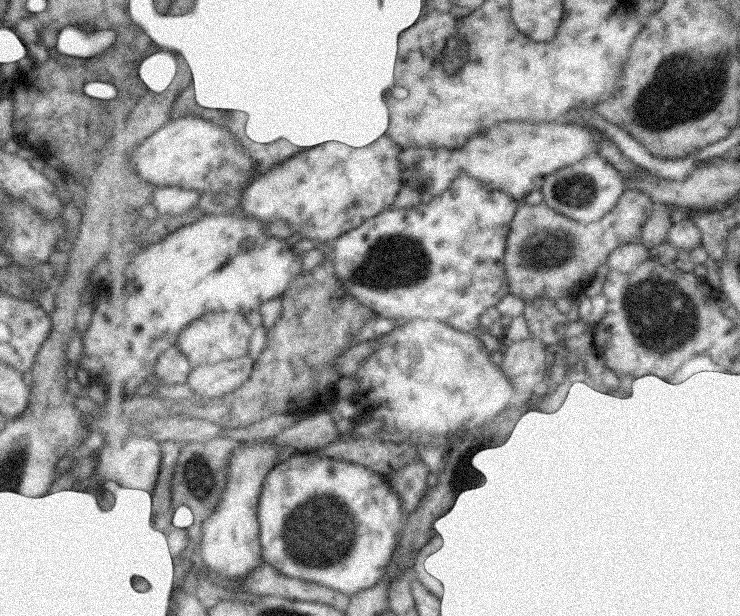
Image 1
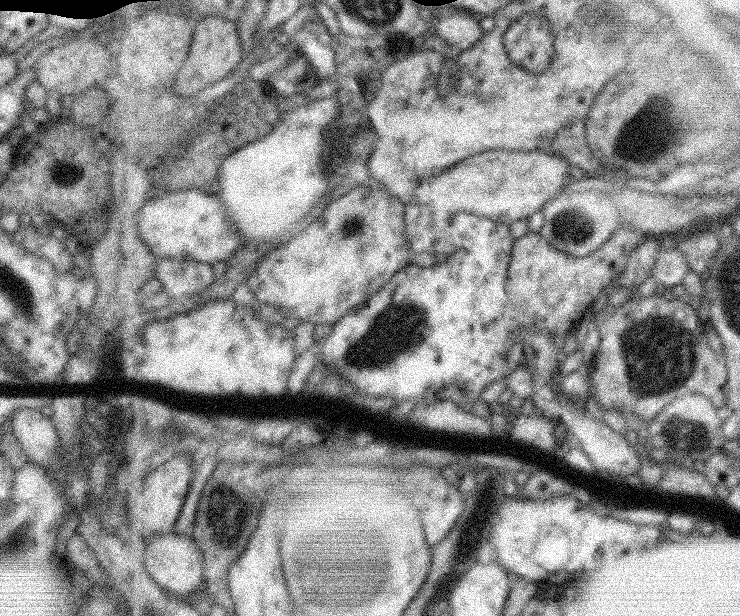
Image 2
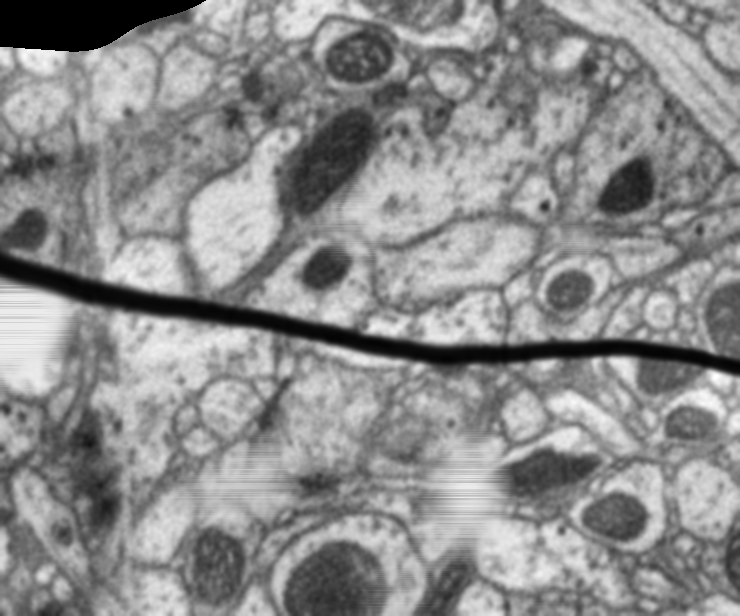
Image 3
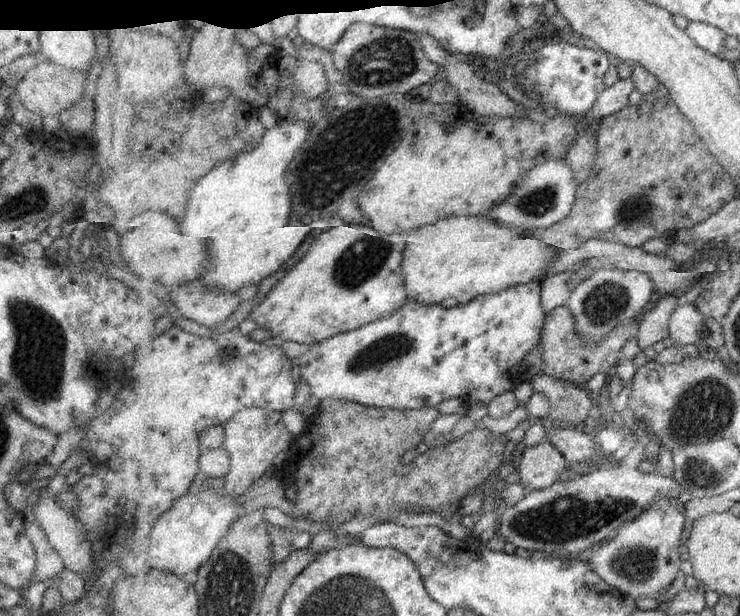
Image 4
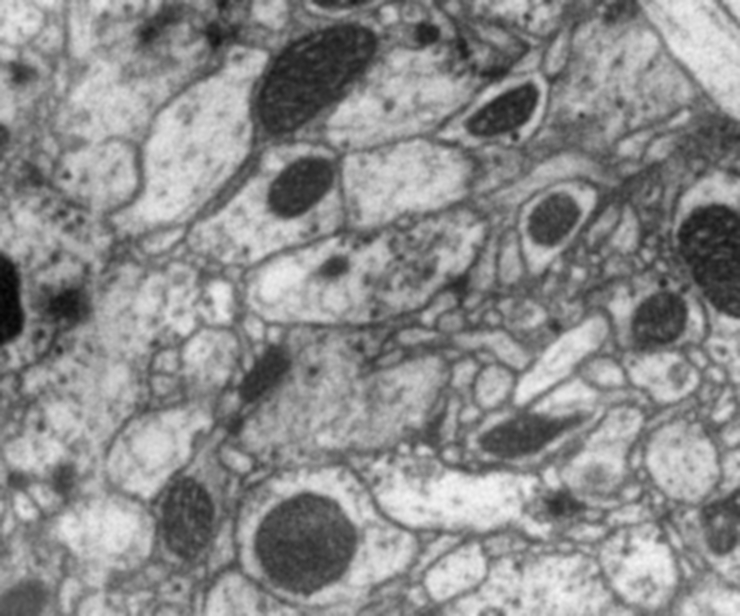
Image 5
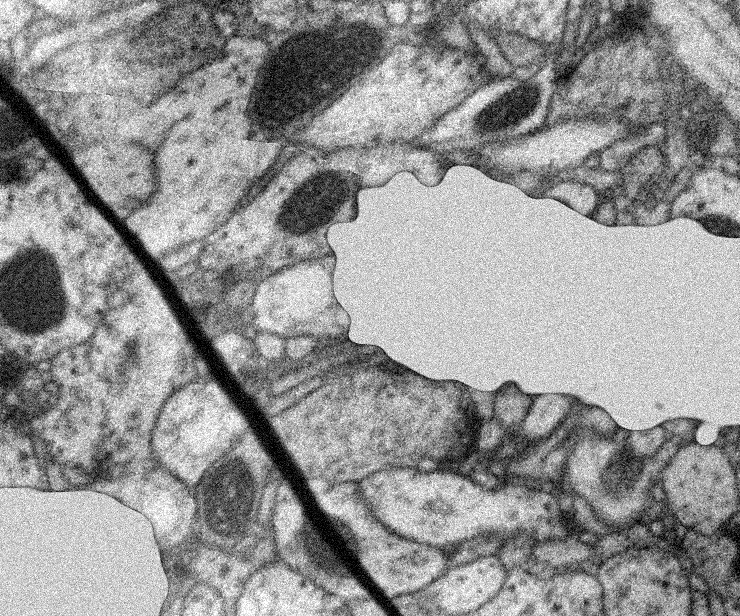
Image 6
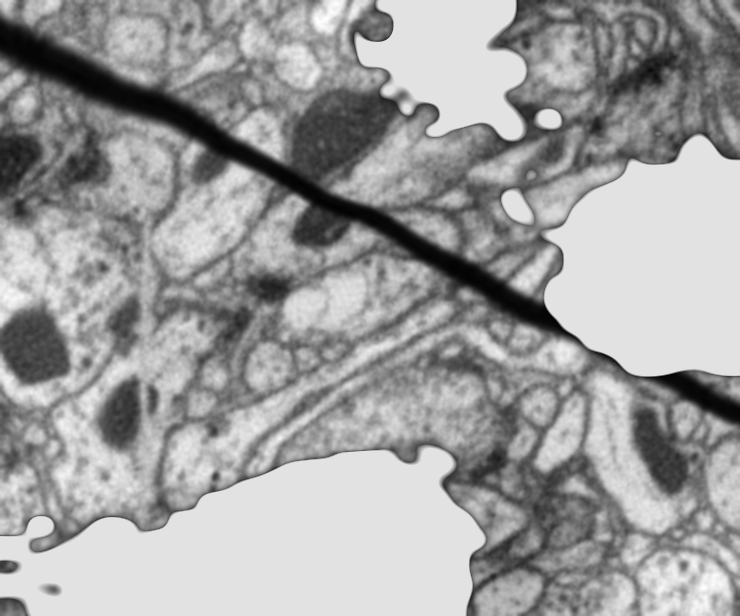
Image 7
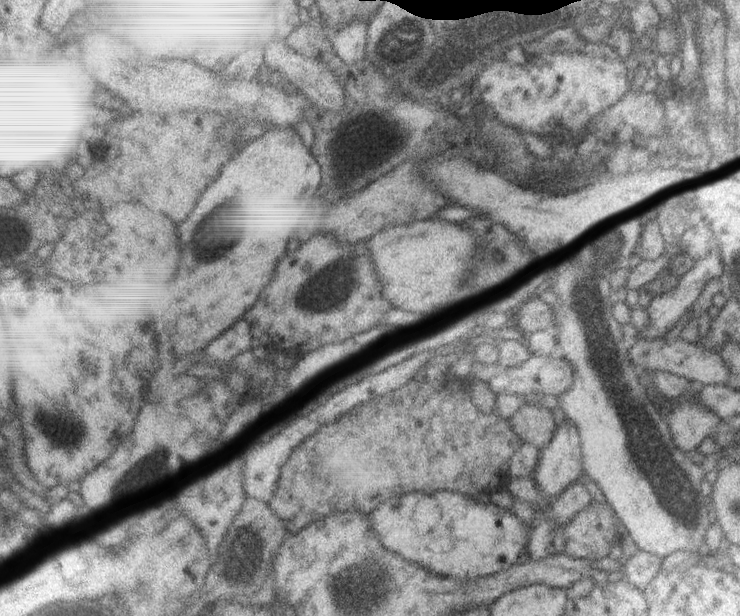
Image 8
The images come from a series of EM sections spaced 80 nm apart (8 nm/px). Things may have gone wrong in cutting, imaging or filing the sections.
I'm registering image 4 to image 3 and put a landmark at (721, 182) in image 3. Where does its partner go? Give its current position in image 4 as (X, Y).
(735, 205)

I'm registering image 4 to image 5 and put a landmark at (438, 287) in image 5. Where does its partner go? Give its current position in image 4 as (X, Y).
(488, 372)

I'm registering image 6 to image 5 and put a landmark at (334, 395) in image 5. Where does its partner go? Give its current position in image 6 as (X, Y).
(350, 408)

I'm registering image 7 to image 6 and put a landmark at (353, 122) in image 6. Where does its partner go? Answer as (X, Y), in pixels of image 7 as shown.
(384, 182)

